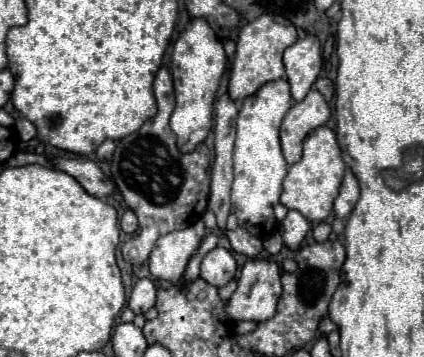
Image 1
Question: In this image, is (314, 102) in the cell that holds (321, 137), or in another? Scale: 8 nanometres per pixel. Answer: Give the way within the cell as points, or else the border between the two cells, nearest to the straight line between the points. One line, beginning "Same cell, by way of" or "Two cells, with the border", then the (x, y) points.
Two cells, with the border (289, 165), (296, 164), (296, 162), (299, 162), (302, 159), (304, 140), (316, 128), (326, 125)

